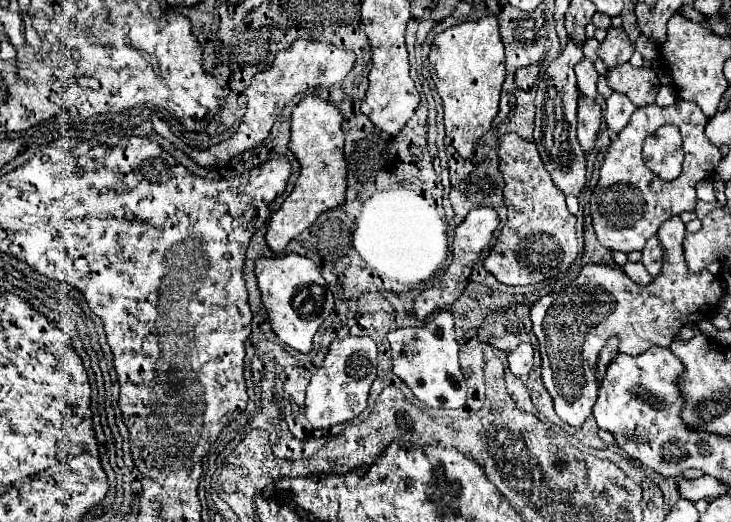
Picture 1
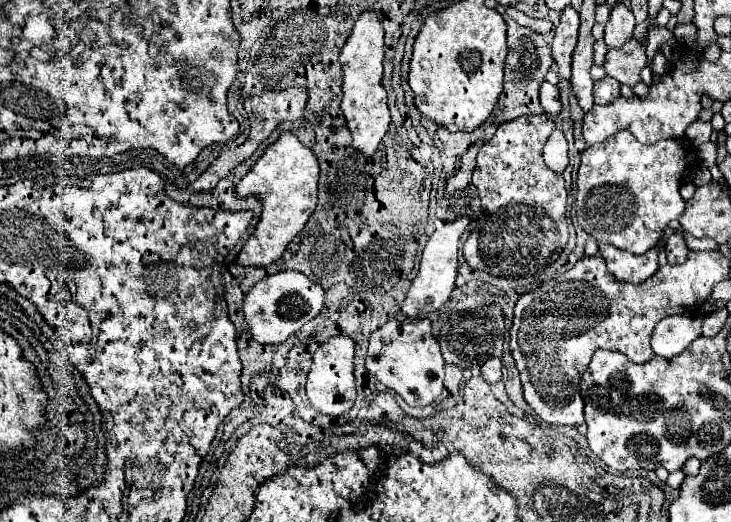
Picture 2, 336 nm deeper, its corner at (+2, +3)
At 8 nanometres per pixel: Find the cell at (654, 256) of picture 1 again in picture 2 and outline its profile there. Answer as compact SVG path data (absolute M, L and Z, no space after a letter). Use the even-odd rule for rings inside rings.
M672 234L666 240L666 254L668 254L670 264L684 264L688 258L688 252L690 252L690 248L680 234Z

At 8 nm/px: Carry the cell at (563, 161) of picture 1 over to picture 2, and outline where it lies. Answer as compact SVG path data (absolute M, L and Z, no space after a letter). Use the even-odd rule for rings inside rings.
M542 82L540 88L540 104L544 108L544 112L558 116L562 112L562 104L560 104L560 90L548 82Z

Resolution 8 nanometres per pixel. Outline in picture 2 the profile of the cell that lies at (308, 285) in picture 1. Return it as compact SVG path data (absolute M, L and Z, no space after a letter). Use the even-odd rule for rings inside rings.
M278 272L266 276L252 286L244 298L244 318L252 330L252 338L260 344L282 344L288 336L296 334L310 322L324 306L324 290L320 284L310 282L300 272Z

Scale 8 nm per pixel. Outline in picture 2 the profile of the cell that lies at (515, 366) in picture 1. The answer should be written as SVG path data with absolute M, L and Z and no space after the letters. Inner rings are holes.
M496 358L484 362L482 368L480 368L480 376L482 376L486 382L490 382L490 384L498 382L498 380L502 378L502 362L496 360Z

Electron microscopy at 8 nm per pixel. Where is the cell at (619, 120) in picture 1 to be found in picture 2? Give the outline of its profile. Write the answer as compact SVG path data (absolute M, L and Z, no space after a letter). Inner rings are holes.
M604 76L602 80L594 82L594 102L596 102L596 104L608 104L608 102L612 102L618 94L620 94L620 84L618 84L614 78Z

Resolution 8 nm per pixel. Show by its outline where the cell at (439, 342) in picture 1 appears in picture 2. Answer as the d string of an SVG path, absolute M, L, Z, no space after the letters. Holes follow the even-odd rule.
M428 318L412 322L390 320L370 334L370 346L364 358L366 370L384 386L398 392L408 406L428 406L444 388L444 358L430 328L432 324Z

